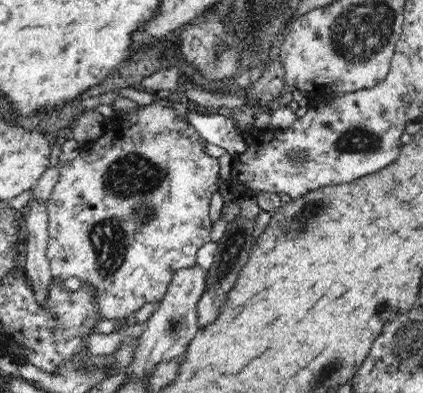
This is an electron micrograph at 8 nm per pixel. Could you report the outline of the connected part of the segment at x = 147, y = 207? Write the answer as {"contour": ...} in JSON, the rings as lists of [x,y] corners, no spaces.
{"contour":[[[163,95],[163,100],[151,106],[143,106],[137,112],[125,114],[123,122],[119,122],[119,128],[125,130],[139,130],[139,132],[115,132],[115,138],[107,138],[103,134],[99,139],[91,141],[85,145],[79,153],[79,158],[62,164],[60,169],[60,178],[55,184],[55,190],[47,203],[49,211],[49,240],[46,255],[51,265],[52,278],[69,278],[77,276],[85,284],[92,284],[96,290],[96,300],[98,300],[98,313],[102,318],[109,320],[120,320],[129,317],[135,311],[139,310],[147,302],[162,300],[167,292],[167,287],[171,282],[173,273],[187,267],[197,265],[197,251],[203,244],[211,242],[211,218],[209,217],[209,201],[217,190],[217,172],[219,172],[219,162],[216,158],[207,155],[201,147],[204,137],[200,135],[189,121],[182,120],[175,116],[169,104],[172,99]]]}

